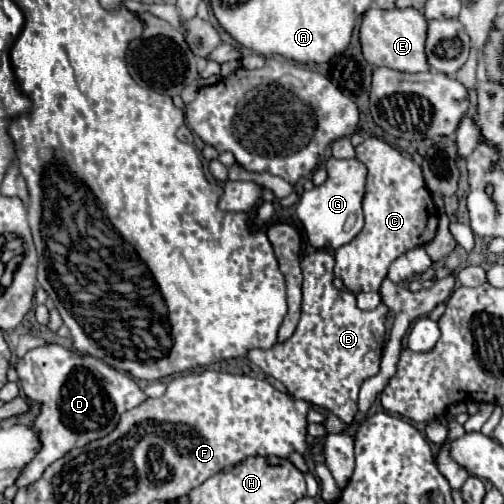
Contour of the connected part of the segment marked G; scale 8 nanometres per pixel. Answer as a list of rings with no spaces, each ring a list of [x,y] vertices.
[[[330,158],[326,170],[328,170],[328,180],[322,186],[316,186],[302,194],[296,206],[296,216],[302,222],[306,240],[310,242],[312,248],[334,252],[336,248],[348,244],[364,226],[362,196],[366,186],[366,168],[356,158],[350,160]]]

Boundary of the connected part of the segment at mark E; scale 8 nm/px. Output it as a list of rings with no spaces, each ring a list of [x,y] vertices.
[[[370,8],[364,14],[364,20],[360,24],[362,54],[372,66],[386,66],[386,68],[400,70],[400,72],[426,72],[426,70],[430,70],[428,58],[424,52],[426,26],[428,26],[428,22],[426,22],[424,14],[416,8],[404,8],[404,10]]]

